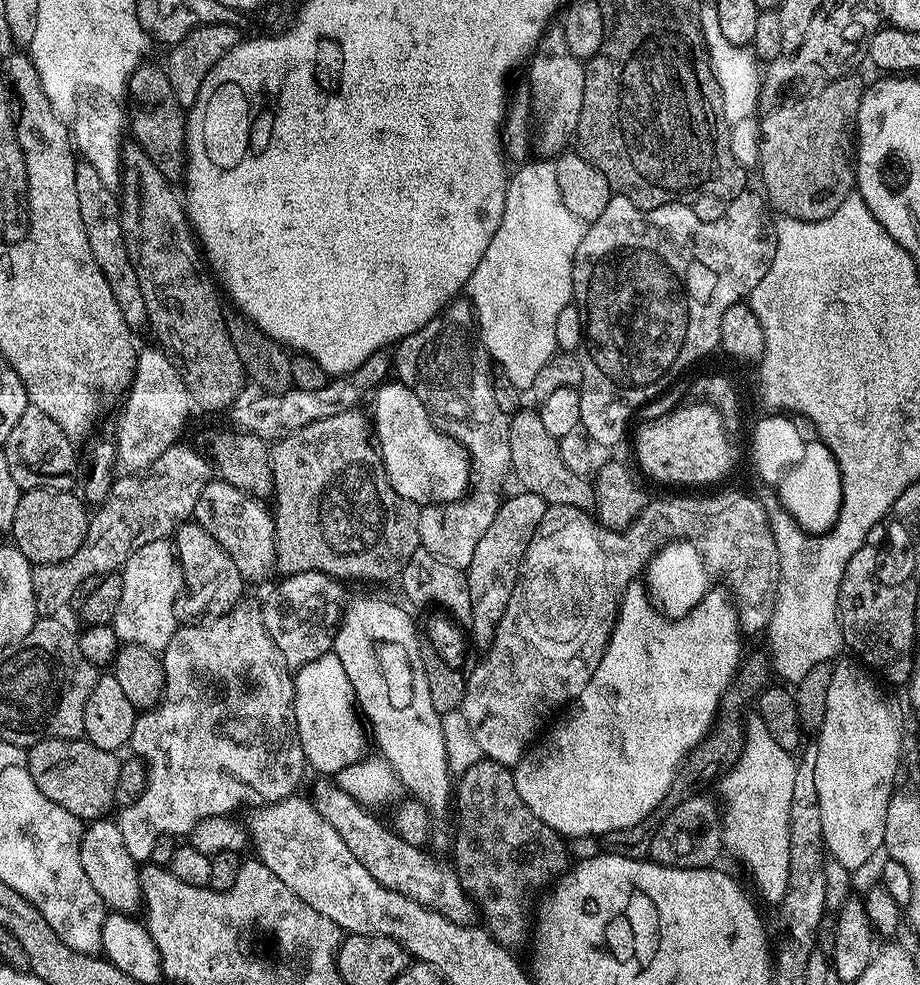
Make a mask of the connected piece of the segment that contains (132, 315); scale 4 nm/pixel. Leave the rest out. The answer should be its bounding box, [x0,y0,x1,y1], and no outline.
[74,162,148,326]

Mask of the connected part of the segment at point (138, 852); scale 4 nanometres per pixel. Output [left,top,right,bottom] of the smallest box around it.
[118,602,306,862]

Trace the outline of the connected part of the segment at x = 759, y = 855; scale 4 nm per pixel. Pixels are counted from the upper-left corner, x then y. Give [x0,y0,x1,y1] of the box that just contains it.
[719,714,797,906]

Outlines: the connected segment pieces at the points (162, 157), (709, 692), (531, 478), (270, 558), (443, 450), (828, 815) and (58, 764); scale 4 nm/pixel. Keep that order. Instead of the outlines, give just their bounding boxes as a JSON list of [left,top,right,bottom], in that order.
[[126,62,186,182],[514,582,742,838],[508,410,596,510],[194,478,276,584],[374,382,470,506],[814,657,904,872],[27,738,121,822]]

